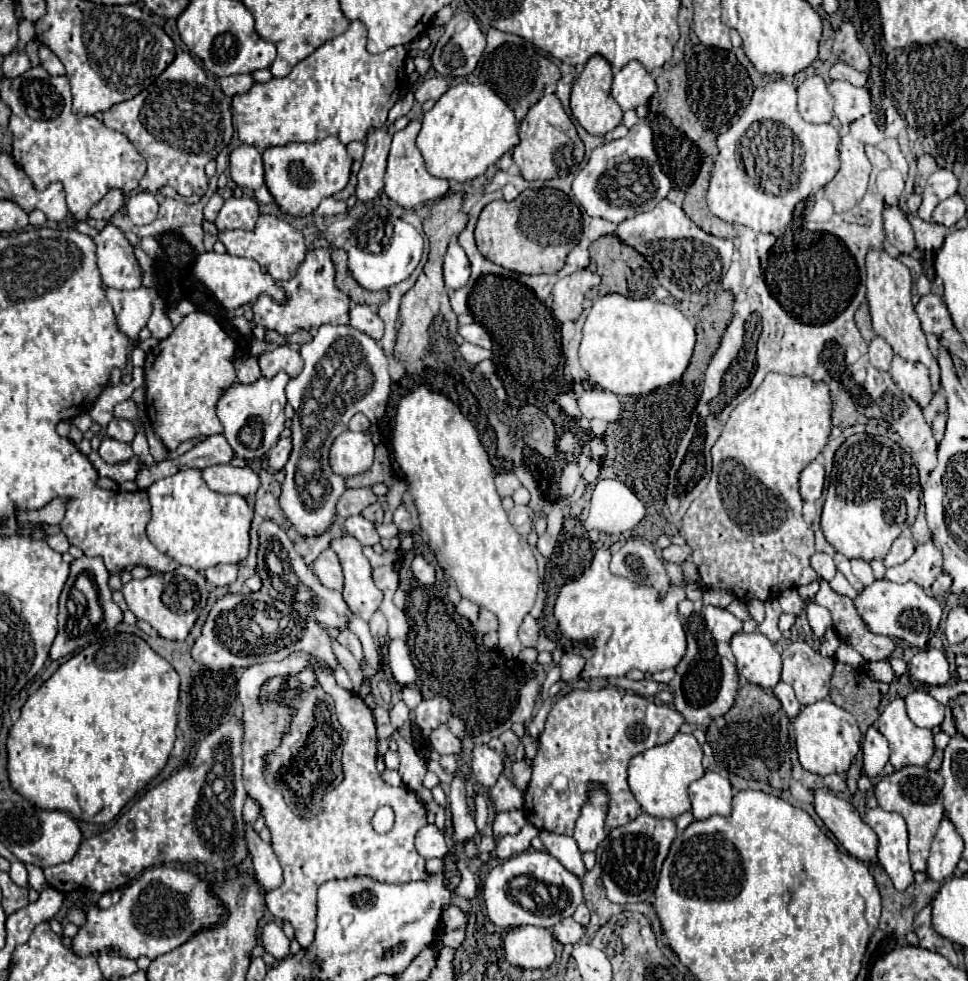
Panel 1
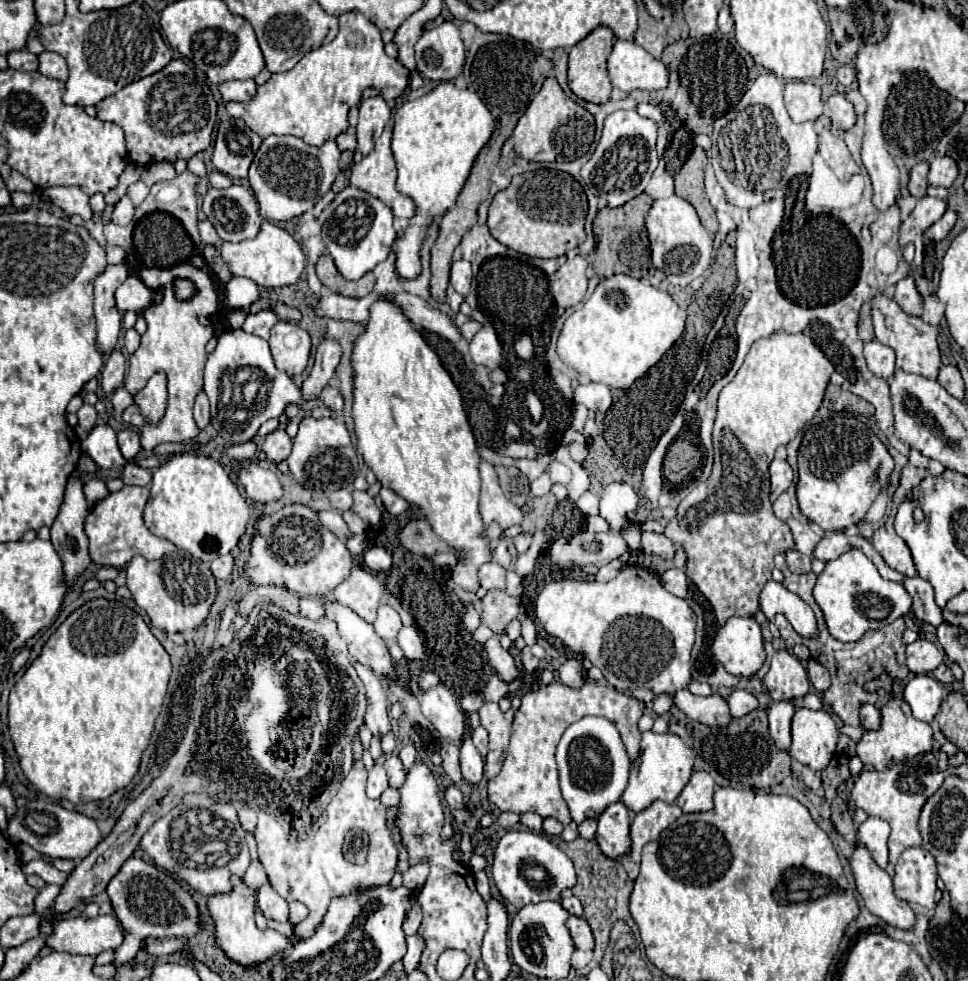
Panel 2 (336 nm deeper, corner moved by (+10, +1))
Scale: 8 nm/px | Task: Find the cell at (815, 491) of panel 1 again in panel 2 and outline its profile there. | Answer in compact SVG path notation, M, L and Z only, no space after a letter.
M773 460L771 462L771 500L775 502L781 492L785 492L793 482L793 470L787 460Z

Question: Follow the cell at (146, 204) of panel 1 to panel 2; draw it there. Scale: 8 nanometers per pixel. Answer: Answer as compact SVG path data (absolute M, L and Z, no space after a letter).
M125 196L125 198L121 198L121 200L115 204L115 210L113 210L113 222L125 226L125 224L129 224L129 222L133 220L133 214L135 214L135 206L133 206L131 198Z

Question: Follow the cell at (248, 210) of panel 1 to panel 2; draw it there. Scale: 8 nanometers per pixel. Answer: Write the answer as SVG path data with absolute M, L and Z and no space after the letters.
M233 184L225 190L211 188L203 198L203 212L221 240L241 242L255 238L261 226L259 206L247 186Z

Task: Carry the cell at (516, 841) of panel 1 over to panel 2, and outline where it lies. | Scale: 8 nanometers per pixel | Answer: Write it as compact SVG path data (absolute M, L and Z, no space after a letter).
M529 812L529 814L521 814L521 824L523 824L525 828L537 832L537 834L541 832L541 822L543 822L543 818L541 818L539 814L533 814L533 812Z

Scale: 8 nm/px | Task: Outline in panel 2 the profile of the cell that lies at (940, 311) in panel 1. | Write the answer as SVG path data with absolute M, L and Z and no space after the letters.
M907 276L903 280L897 282L897 290L895 290L895 300L901 306L901 310L905 314L911 316L921 316L923 314L923 304L921 304L921 296L915 288L915 280L913 276Z

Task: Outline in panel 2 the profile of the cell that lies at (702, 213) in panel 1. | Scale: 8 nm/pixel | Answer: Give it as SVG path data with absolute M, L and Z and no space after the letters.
M699 150L697 154L691 154L689 160L683 164L683 168L675 174L675 194L685 198L697 210L701 224L709 232L717 232L715 210L709 204L703 188L703 168L705 168L705 152Z

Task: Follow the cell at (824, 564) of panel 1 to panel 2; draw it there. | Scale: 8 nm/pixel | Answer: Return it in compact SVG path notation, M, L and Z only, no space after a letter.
M793 550L793 552L787 552L785 558L787 558L787 566L791 572L795 572L795 574L811 572L811 556L805 556L805 554Z

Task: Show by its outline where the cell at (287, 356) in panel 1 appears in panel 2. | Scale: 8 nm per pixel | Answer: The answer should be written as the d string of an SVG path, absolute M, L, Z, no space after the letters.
M277 322L269 338L273 362L279 370L285 370L289 376L297 376L305 370L311 350L311 338L297 324Z

